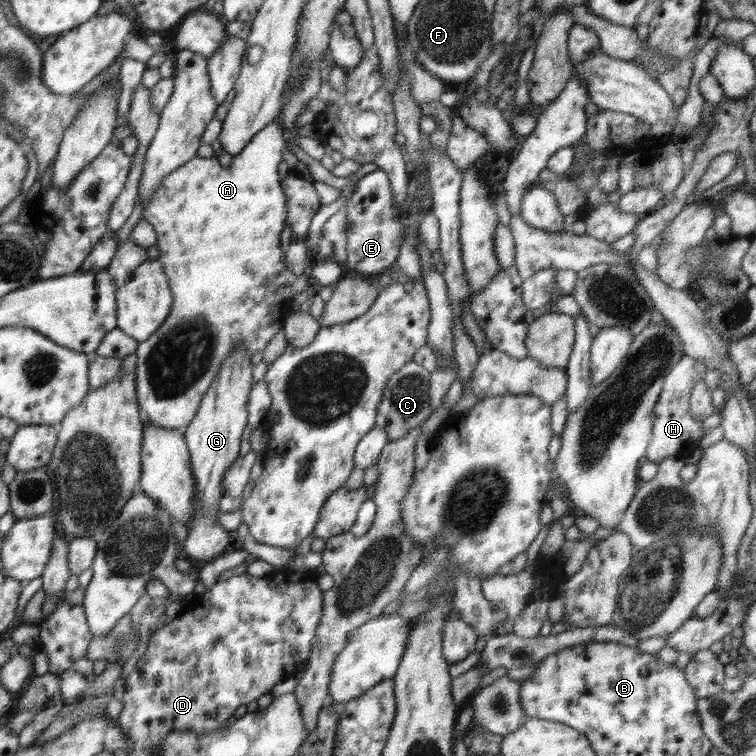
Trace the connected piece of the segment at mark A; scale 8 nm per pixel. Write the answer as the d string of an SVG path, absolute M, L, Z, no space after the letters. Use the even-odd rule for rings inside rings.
M282 104L282 110L280 110L278 118L274 122L266 124L258 134L254 135L248 145L244 147L244 150L233 157L229 167L222 167L216 156L191 158L186 164L176 168L162 179L160 187L154 191L153 196L148 199L146 207L143 208L142 219L153 227L156 236L155 246L158 247L160 253L157 260L163 265L173 297L172 308L166 320L156 329L156 332L152 333L147 340L142 341L135 350L137 357L135 367L137 403L141 414L145 417L143 421L150 421L150 423L166 427L166 429L183 429L186 425L189 425L199 409L206 390L210 388L212 380L216 378L216 374L220 372L229 355L235 352L236 346L246 348L245 352L250 358L257 353L262 353L268 342L274 338L274 334L283 329L286 316L292 312L293 299L298 294L305 292L312 282L308 274L296 275L289 270L285 263L283 246L286 244L286 236L283 235L283 230L286 223L287 200L280 182L282 176L278 173L278 164L283 160L282 151L287 142L284 139L284 130L282 129L283 110L284 104Z

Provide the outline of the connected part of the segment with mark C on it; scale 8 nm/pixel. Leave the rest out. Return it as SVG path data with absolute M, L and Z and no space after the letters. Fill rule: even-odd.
M416 362L404 364L397 372L386 381L386 387L382 391L382 400L378 405L375 418L375 427L388 433L388 440L394 441L408 435L412 429L420 423L424 424L432 414L430 412L430 376L431 373Z

